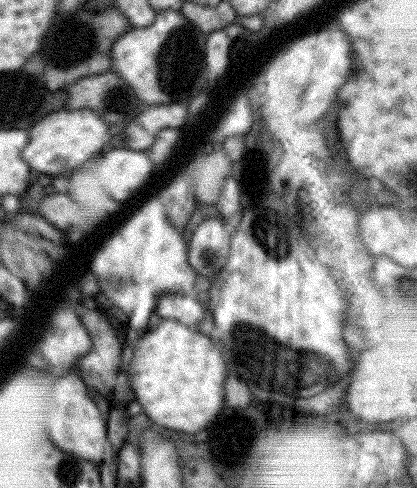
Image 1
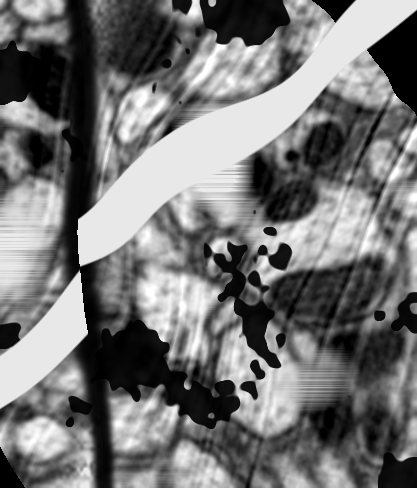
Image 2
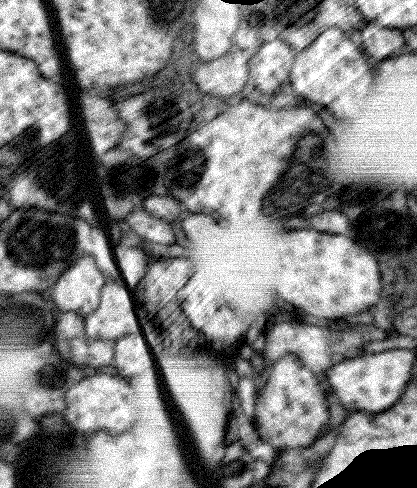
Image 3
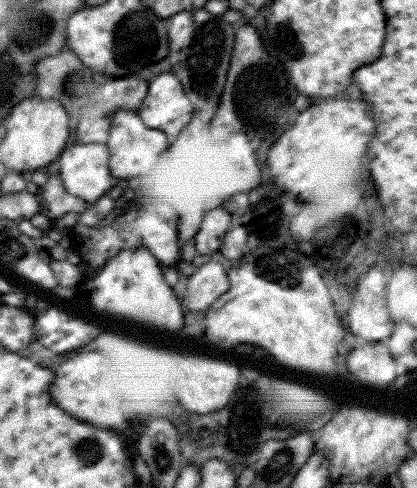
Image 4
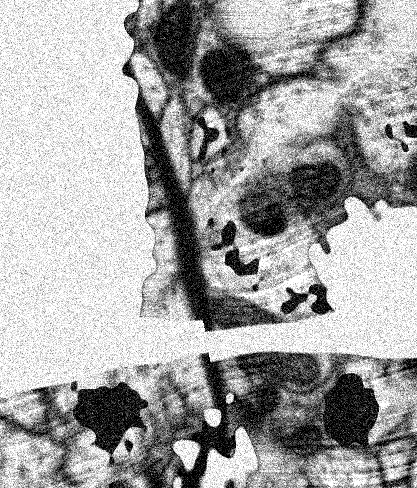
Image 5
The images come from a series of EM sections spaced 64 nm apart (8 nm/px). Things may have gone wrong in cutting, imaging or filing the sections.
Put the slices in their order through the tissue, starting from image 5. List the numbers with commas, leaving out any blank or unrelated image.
5, 4, 3, 2, 1

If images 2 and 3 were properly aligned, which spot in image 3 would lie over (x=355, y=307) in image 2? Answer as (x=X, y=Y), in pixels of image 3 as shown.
(x=327, y=165)

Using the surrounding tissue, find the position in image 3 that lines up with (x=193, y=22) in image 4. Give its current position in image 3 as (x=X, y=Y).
(x=7, y=265)

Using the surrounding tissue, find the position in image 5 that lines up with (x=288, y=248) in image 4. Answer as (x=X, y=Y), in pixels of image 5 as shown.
(x=269, y=185)

